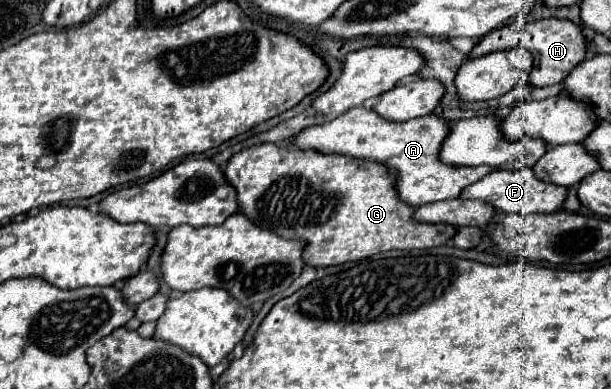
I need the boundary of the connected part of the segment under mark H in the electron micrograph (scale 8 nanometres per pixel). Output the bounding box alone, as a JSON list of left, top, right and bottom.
[469,19,587,87]

